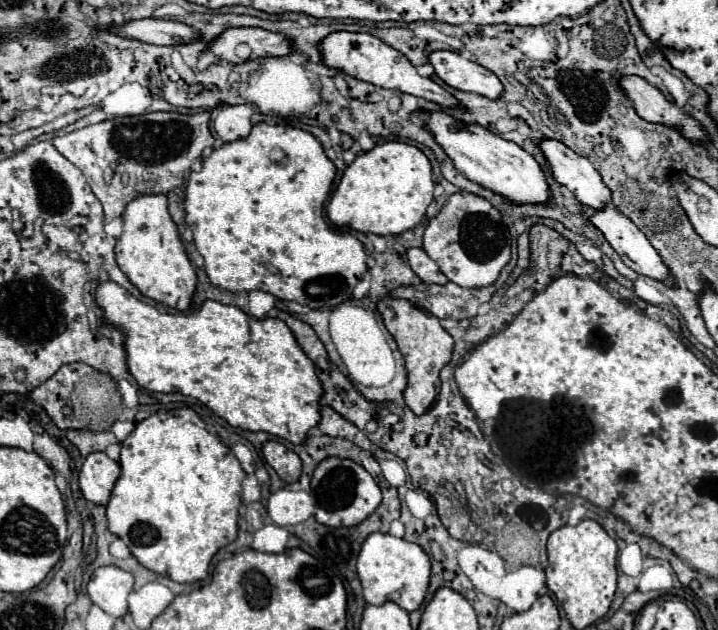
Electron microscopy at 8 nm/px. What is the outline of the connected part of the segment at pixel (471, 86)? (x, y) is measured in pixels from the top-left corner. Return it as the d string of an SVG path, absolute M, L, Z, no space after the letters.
M435 51L429 55L429 61L435 73L459 91L471 91L489 99L499 99L503 95L503 83L495 73L465 59L461 53L455 51Z

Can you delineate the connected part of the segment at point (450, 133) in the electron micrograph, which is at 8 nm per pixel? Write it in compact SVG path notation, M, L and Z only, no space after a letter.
M421 111L419 117L425 121L425 127L435 135L445 153L453 159L455 167L469 181L501 195L513 205L545 205L551 201L551 189L547 185L543 167L533 159L533 155L523 151L513 141L505 141L497 133L483 129L479 125L465 125L443 111L439 113Z

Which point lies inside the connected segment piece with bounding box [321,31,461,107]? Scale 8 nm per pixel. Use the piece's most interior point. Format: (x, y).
(362, 55)

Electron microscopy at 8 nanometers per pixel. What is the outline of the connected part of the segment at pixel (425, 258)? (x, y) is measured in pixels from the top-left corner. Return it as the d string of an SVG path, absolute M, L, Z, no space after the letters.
M407 249L407 259L409 267L421 277L423 283L437 283L437 285L447 283L447 277L439 271L437 263L423 249Z

